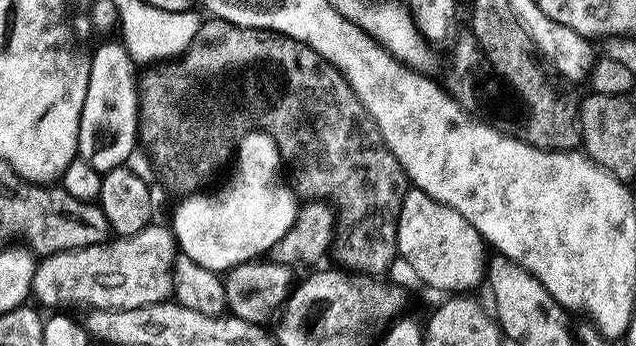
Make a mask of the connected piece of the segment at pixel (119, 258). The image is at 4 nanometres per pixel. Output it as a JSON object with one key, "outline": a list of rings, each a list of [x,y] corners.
{"outline":[[[152,224],[136,234],[119,236],[96,246],[46,255],[36,265],[31,281],[34,301],[40,307],[79,305],[116,312],[168,301],[172,297],[171,266],[177,243],[172,231],[163,226]]]}

